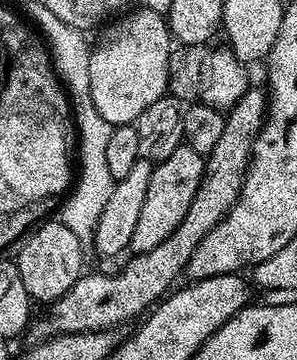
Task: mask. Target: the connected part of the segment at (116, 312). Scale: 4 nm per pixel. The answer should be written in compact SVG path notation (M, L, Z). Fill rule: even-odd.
M249 87L231 109L227 110L222 136L214 146L214 151L206 155L204 176L191 194L188 209L182 215L182 223L178 223L174 231L170 231L170 235L162 239L162 243L152 245L150 251L129 256L121 273L85 272L74 283L74 287L66 291L66 295L47 306L48 314L41 321L33 320L29 324L26 330L29 342L39 343L49 337L61 337L64 333L115 330L120 327L116 325L124 325L132 320L135 322L141 314L151 310L177 284L175 281L179 279L180 273L182 277L187 270L190 255L198 247L198 243L202 243L204 236L234 207L244 182L244 173L252 160L252 144L256 142L256 137L264 126L267 111L268 98L265 90Z

